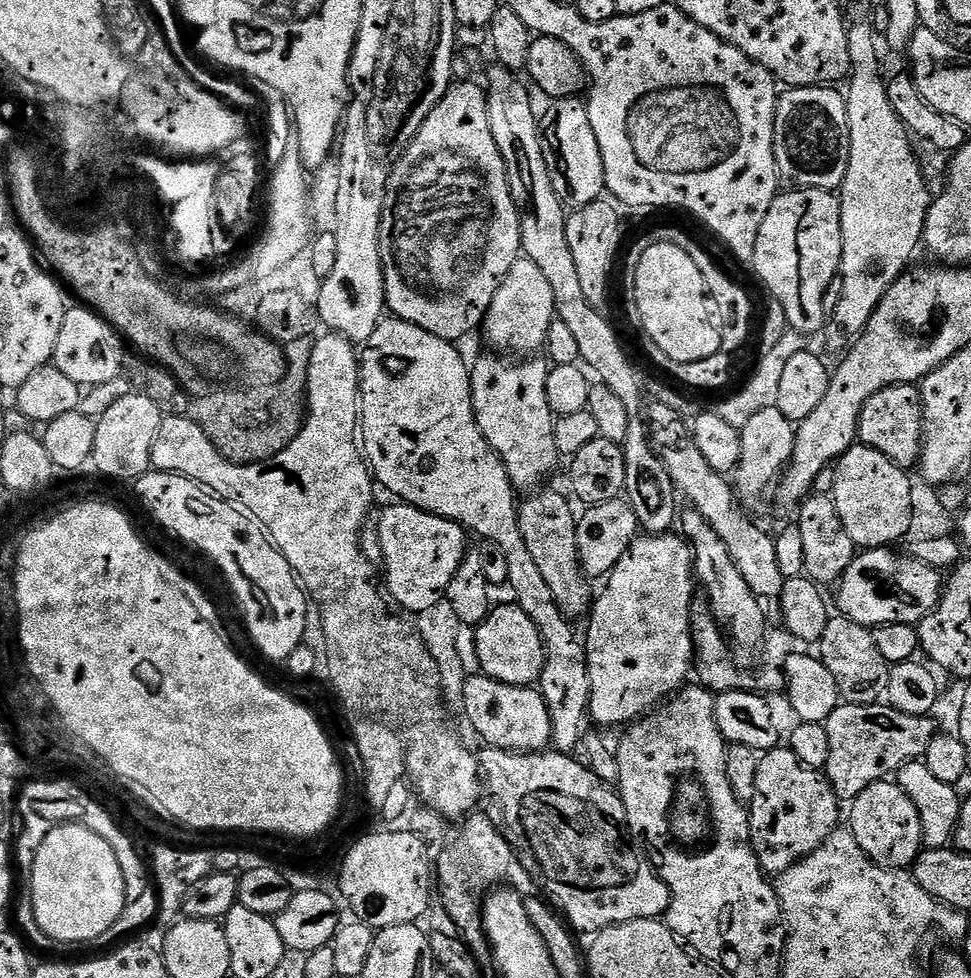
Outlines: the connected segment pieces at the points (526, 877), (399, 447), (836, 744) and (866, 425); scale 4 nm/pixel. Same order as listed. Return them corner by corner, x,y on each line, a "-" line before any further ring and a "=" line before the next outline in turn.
473,811
463,821
465,824
456,841
453,844
451,841
435,857
434,880
438,885
439,899
442,901
446,914
453,920
456,932
462,936
472,936
469,948
478,960
484,962
490,956
490,945
484,934
482,911
484,897
497,886
511,886
521,896
528,898
536,892
537,881
529,865
524,863
510,843
509,837
502,831
501,825
499,828
486,813
480,811
=
395,318
381,319
380,324
374,330
374,334
369,338
366,347
362,352
360,362
360,411
362,413
359,427
362,429
362,452
366,457
366,463
374,477
377,485
381,484
388,492
393,492
397,501
412,504
416,508
422,509
435,516
441,516
447,520
453,520
459,524
463,524
469,533
477,532
481,537
481,541
496,544
502,550
502,554
506,554
506,562
510,562
510,574
508,575
507,587
512,588
515,603
520,605
522,610
526,610
526,614
538,626
540,637
544,642
544,669
538,681
538,691
544,695
546,706
550,710
552,722
552,744
555,751
565,754
575,753
575,748
581,747
582,741
585,739
586,733
589,731
590,725
590,709
592,707
592,691
590,690
590,674
588,673
588,649
585,641
578,633
572,629
573,621
569,616
561,610
558,602
554,602
554,594
547,584
546,578
542,578
538,566
534,563
534,557
530,554
530,549
526,546
526,538
522,538
522,530
520,529
520,514
518,511
518,492
512,487
506,466
498,458
498,454
486,442
486,438
482,434
482,430
476,421
474,414
474,406
472,405
472,377
470,375
469,365
464,365
464,360
460,357
460,352
455,343
451,340
443,340
434,334
430,334
426,330
422,330
418,326
414,326
405,320
397,320
=
887,702
840,703
823,725
826,734
830,734
830,758
826,775
841,801
856,800
862,790
899,773
900,768
910,761
923,758
930,742
938,734
932,719
931,715
906,714
=
895,384
886,390
878,390
866,406
858,422
859,443
878,450
898,467
912,470
920,463
924,450
924,403
919,387
915,384

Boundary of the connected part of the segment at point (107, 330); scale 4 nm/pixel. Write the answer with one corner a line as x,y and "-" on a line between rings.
69,307
62,318
62,331
58,334
58,346
54,346
51,363
66,378
81,386
95,386
118,379
124,371
125,341
121,333
91,307

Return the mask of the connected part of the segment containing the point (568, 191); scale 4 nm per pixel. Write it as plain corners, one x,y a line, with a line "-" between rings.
566,96
557,99
553,104
556,105
545,116
543,113
542,136
550,153
554,190
565,205
577,209
605,195
602,150
598,146
594,126
590,124
588,105
583,99

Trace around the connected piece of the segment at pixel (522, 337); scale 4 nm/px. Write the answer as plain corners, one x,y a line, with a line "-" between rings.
521,258
510,266
510,274
506,274
502,286
498,286
498,294
494,294
494,302
490,302
490,310
484,315
482,333
497,353
528,358
547,345
548,331
555,319
556,299
549,279
533,260

